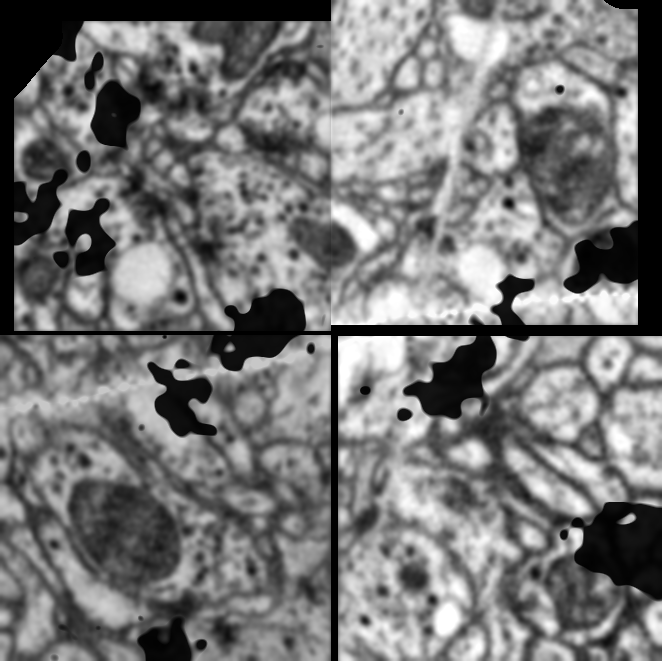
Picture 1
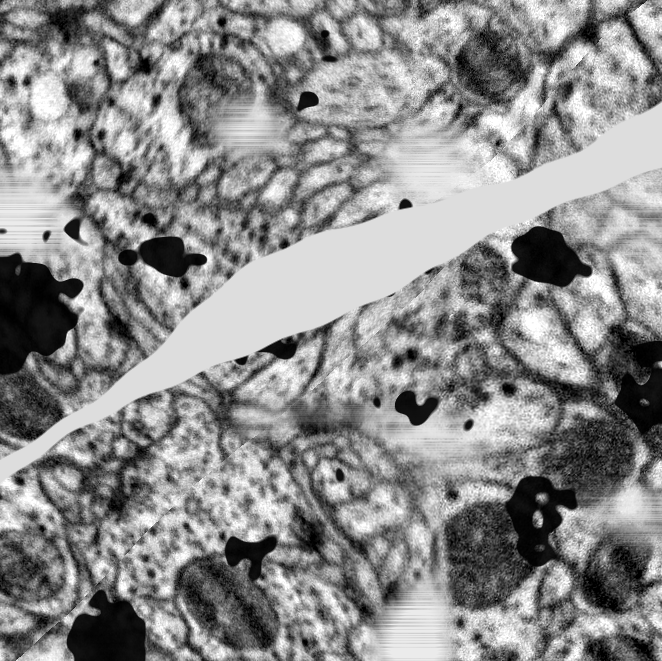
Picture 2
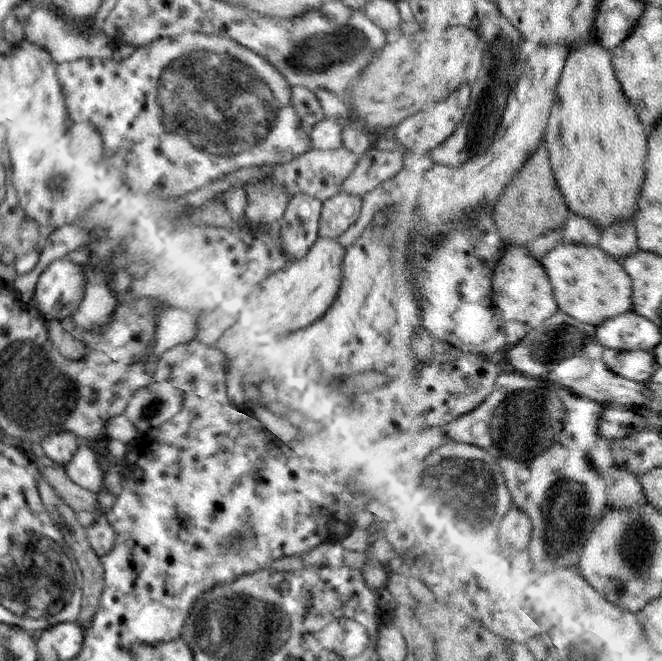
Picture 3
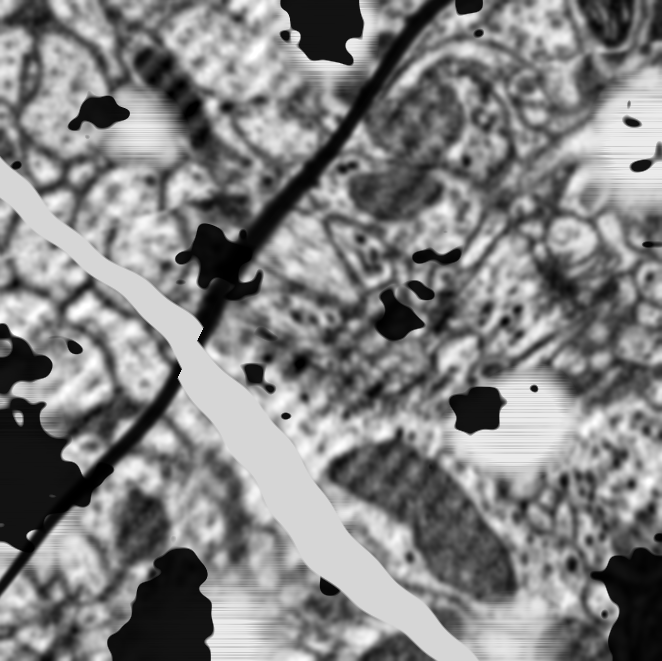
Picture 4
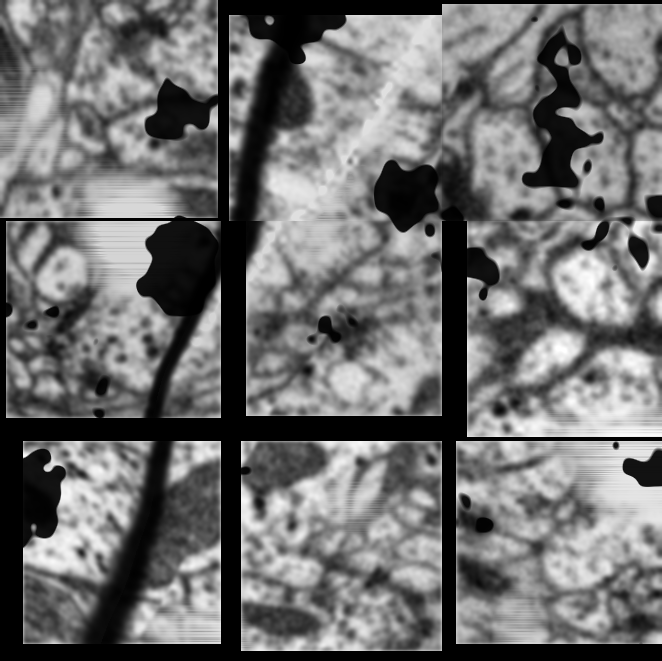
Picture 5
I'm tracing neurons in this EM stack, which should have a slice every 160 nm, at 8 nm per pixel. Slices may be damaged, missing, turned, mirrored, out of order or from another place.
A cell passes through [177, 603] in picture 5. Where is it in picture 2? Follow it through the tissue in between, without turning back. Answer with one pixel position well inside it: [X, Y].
[164, 625]

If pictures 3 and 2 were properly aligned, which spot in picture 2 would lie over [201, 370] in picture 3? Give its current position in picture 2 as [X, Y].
[195, 416]

